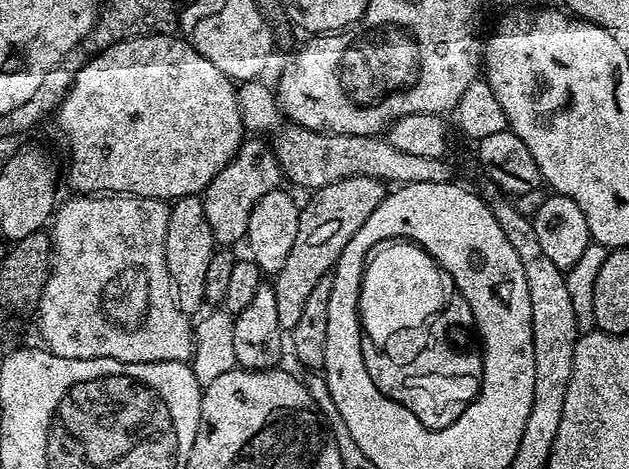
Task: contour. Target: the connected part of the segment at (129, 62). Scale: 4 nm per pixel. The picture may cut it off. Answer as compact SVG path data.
M169 34L167 36L139 36L112 44L108 48L95 53L79 69L75 69L72 84L68 93L64 95L63 102L54 113L54 121L60 127L64 140L68 143L68 180L72 183L72 192L76 194L127 194L130 196L141 196L142 198L154 198L165 202L175 202L184 196L200 196L208 183L226 165L235 158L240 150L241 144L246 139L246 129L242 122L242 114L236 97L237 85L214 62L202 58L196 47L187 39L179 40L179 35Z

